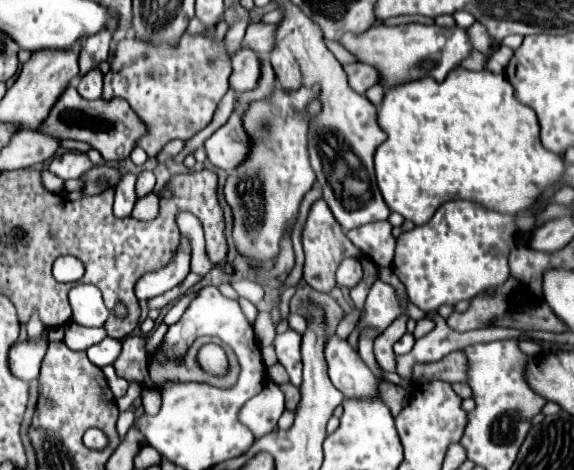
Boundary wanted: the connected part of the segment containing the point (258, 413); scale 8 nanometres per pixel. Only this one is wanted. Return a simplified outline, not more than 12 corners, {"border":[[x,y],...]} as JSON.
{"border":[[268,382],[240,408],[238,420],[256,438],[276,428],[284,394]]}

